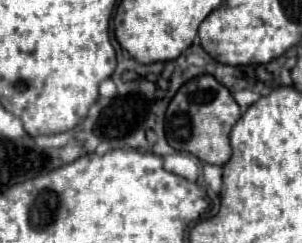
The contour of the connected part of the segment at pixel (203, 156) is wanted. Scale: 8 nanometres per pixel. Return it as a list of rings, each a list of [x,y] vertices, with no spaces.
[[[197,76],[179,88],[179,92],[173,96],[167,108],[165,118],[167,142],[171,148],[179,152],[189,152],[207,164],[223,166],[231,158],[229,132],[239,118],[241,112],[231,92],[223,84],[219,84],[213,76]]]

